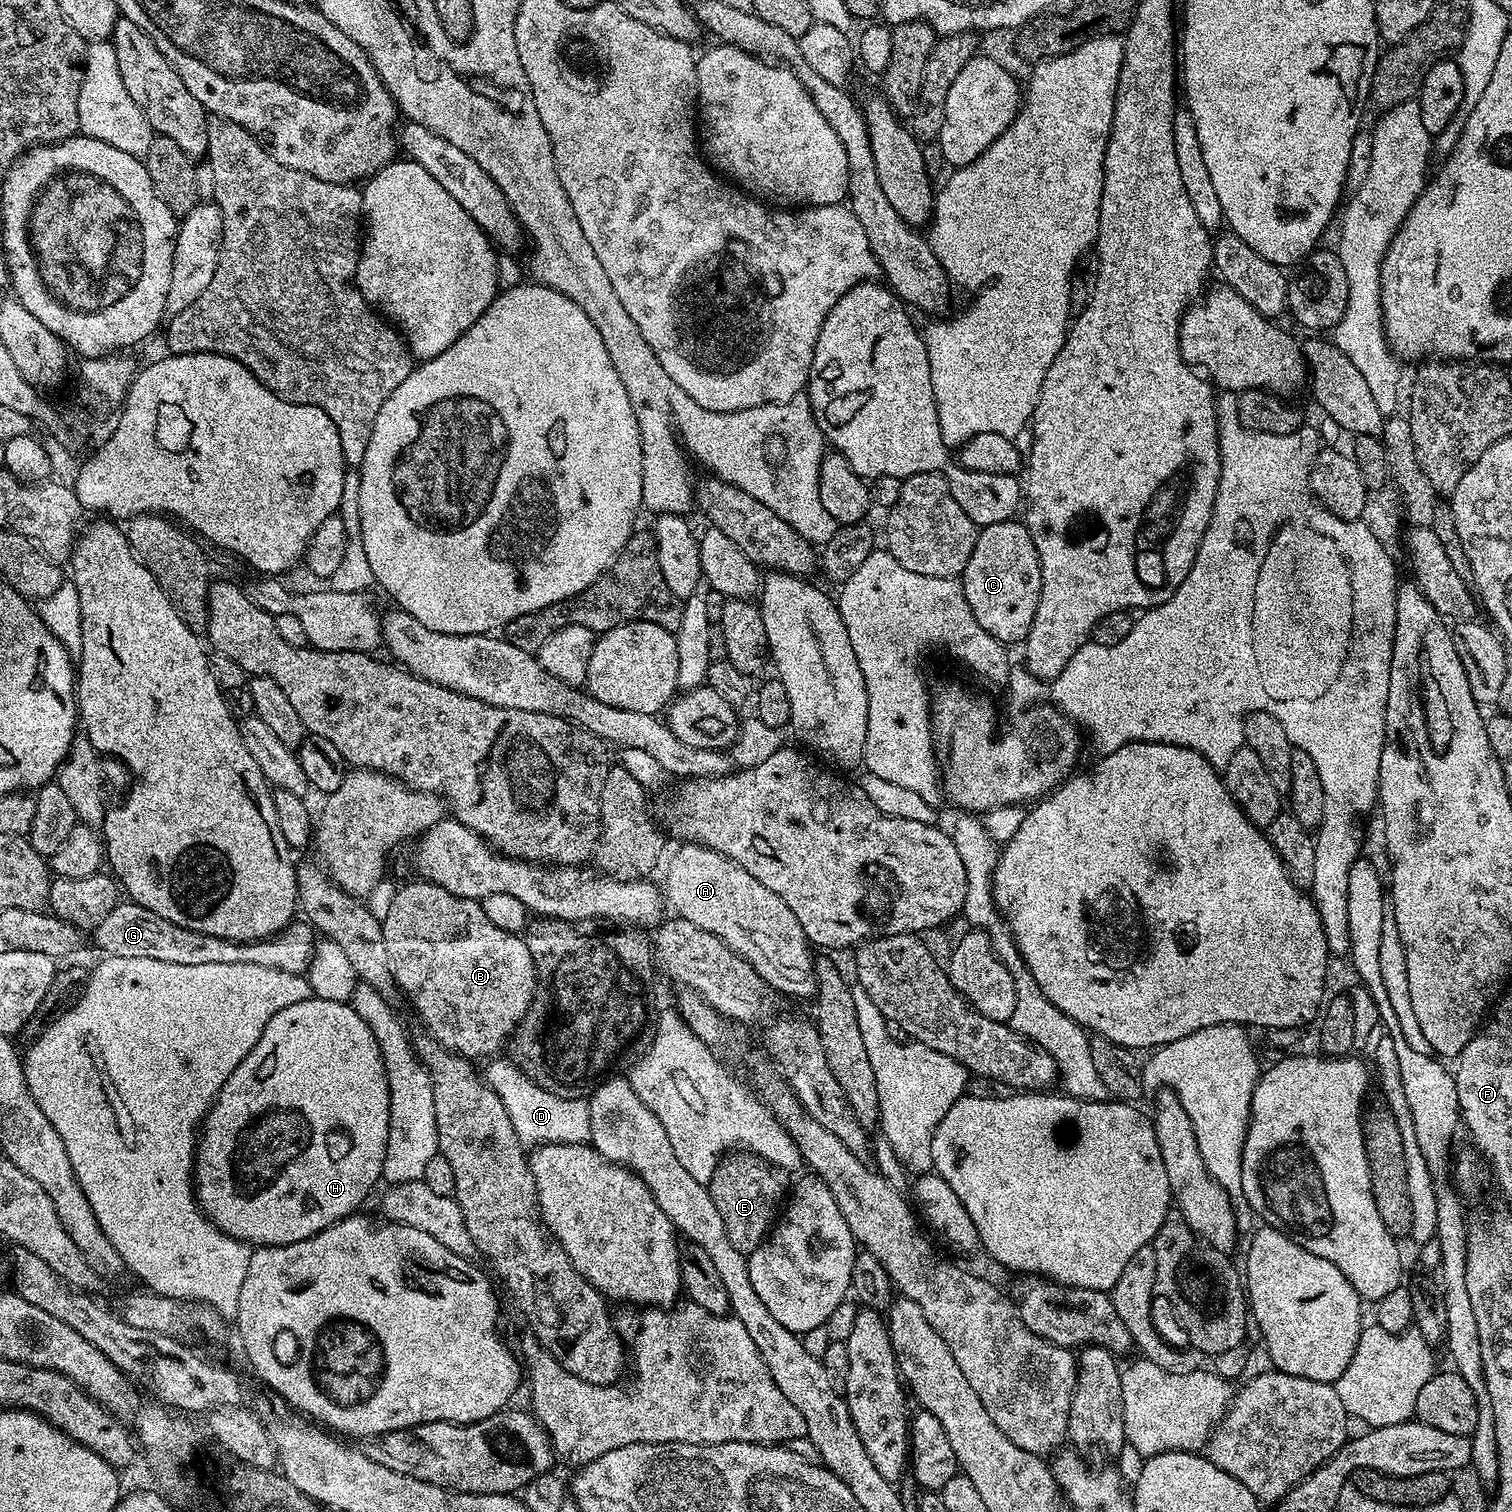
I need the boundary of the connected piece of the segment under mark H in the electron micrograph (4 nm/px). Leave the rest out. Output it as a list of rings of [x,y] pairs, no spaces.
[[[317,998],[294,1002],[294,1006],[286,1006],[286,1010],[278,1010],[278,1014],[270,1018],[266,1030],[262,1030],[262,1038],[254,1046],[254,1050],[250,1050],[250,1054],[242,1058],[234,1074],[226,1078],[222,1090],[216,1095],[216,1103],[202,1121],[202,1135],[198,1140],[194,1169],[194,1187],[200,1209],[219,1232],[225,1232],[230,1238],[241,1240],[249,1246],[273,1248],[302,1242],[339,1220],[353,1215],[359,1209],[356,1207],[371,1194],[372,1187],[378,1182],[381,1183],[389,1126],[390,1090],[386,1082],[384,1059],[370,1026],[366,1026],[366,1022],[358,1018],[358,1014],[348,1002],[324,1001]]]

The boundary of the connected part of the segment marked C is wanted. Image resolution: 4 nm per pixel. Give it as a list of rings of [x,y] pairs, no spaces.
[[[1019,519],[986,524],[979,529],[962,583],[966,602],[986,634],[998,638],[1005,646],[1019,645],[1028,639],[1042,594],[1042,566],[1034,538],[1030,538],[1030,530]]]

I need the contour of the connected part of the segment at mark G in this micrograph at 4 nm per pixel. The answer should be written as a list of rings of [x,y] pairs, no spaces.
[[[118,902],[96,928],[91,929],[92,940],[101,948],[104,956],[118,958],[154,958],[154,962],[174,962],[174,966],[207,966],[213,962],[246,962],[254,966],[270,966],[284,970],[286,974],[305,975],[312,963],[318,940],[315,928],[308,921],[296,920],[283,928],[277,936],[268,940],[256,940],[252,944],[239,944],[210,934],[198,934],[198,930],[186,930],[166,918],[158,918],[154,910],[131,902]]]

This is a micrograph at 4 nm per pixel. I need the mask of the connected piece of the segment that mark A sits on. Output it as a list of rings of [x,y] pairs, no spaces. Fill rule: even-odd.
[[[691,842],[681,843],[679,847],[662,883],[667,907],[671,911],[673,908],[679,919],[694,922],[694,926],[710,930],[710,934],[726,942],[730,950],[754,966],[773,993],[785,992],[800,1000],[815,997],[814,956],[790,906],[721,852]]]

